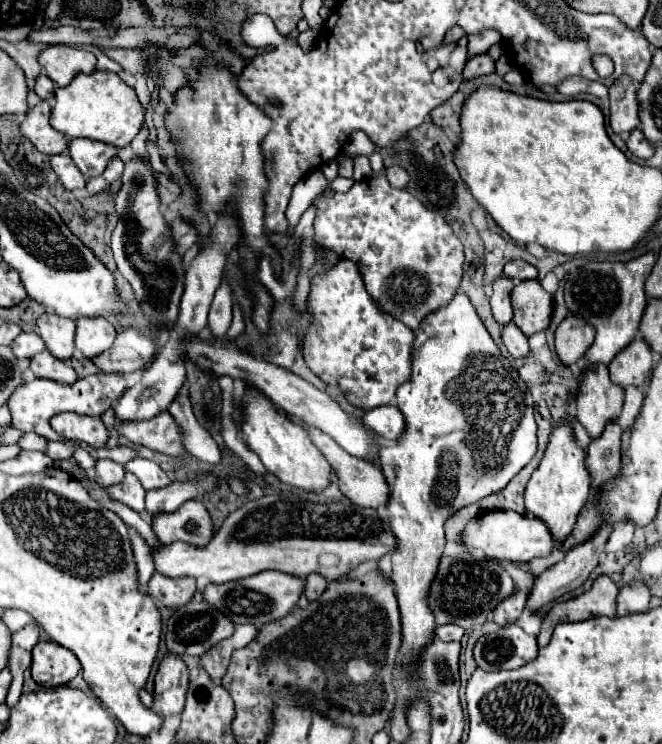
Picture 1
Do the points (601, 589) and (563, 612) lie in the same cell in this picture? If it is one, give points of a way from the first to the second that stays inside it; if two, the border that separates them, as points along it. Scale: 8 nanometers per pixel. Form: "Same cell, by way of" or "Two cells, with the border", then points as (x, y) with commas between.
Same cell, by way of (582, 600)

